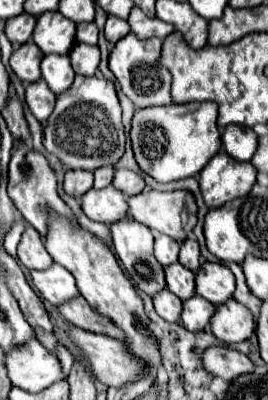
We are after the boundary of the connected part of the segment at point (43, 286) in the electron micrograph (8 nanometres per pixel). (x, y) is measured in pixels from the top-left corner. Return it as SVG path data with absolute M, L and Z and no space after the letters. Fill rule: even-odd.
M53 263L45 271L31 271L31 277L39 295L57 307L79 295L75 277L59 263Z

